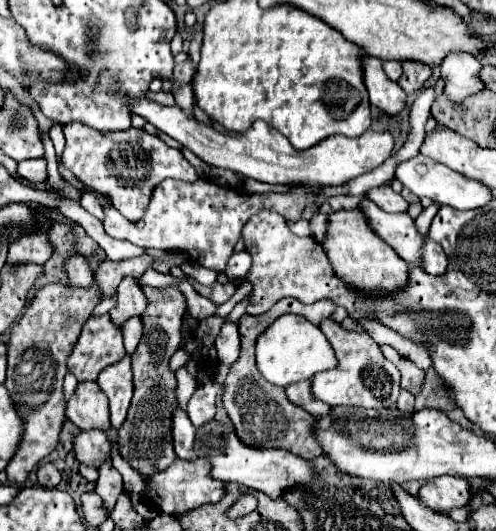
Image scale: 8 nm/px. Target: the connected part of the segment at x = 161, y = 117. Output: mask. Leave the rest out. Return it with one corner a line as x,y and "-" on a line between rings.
140,97
140,99
128,99
128,107
134,115
144,117
158,131
164,131
166,135
182,143
204,163
230,169
234,173
240,173
248,179
256,179
262,183
344,185
350,179
364,175
376,169
378,165
382,165
392,155
392,149
394,149
394,137
388,131
368,129
356,139
350,139
346,135
332,135
306,151
296,151
282,133
278,133
264,121
256,121
244,133
232,133
232,131
222,133
186,115
178,105
166,107
156,101
150,101
148,97

